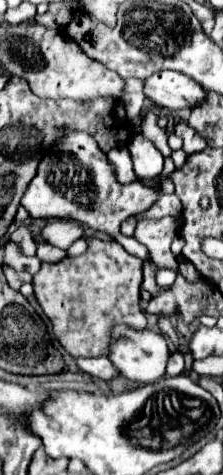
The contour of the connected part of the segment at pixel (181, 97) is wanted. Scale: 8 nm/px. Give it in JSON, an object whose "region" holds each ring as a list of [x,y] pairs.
{"region":[[[159,72],[145,82],[145,96],[153,100],[157,106],[167,110],[183,110],[193,108],[195,104],[205,100],[205,90],[195,84],[195,80],[179,74],[179,72]]]}

